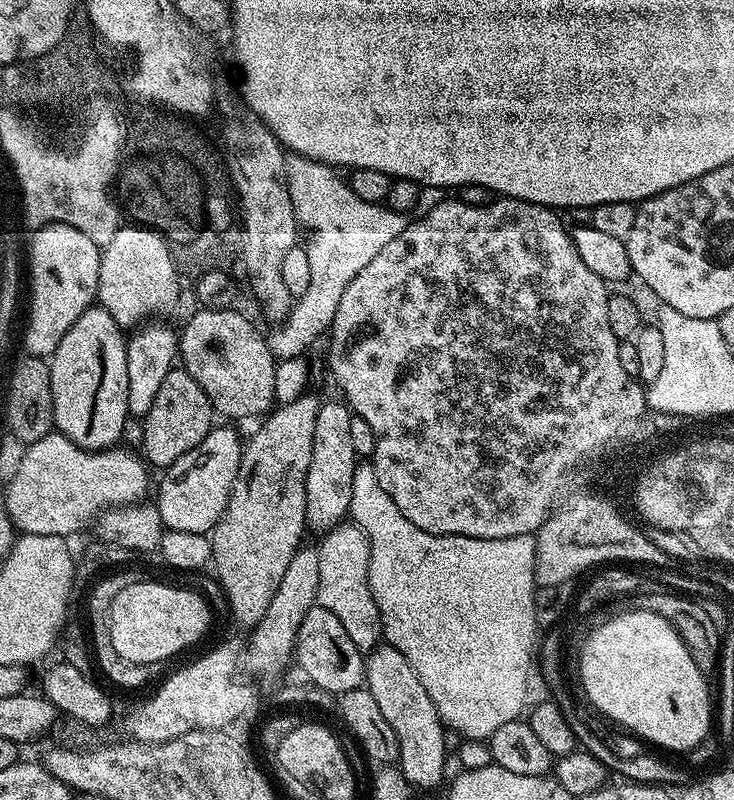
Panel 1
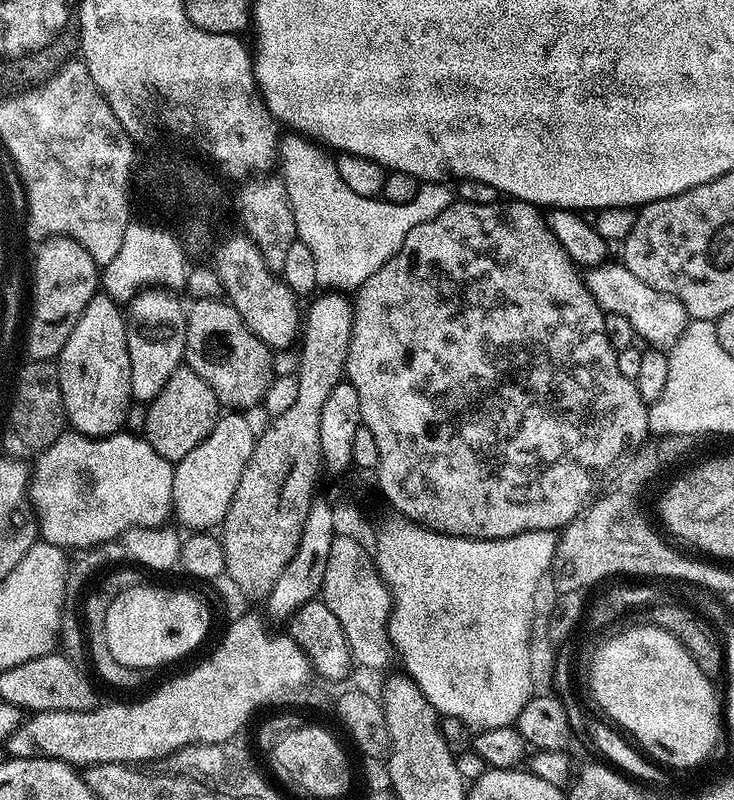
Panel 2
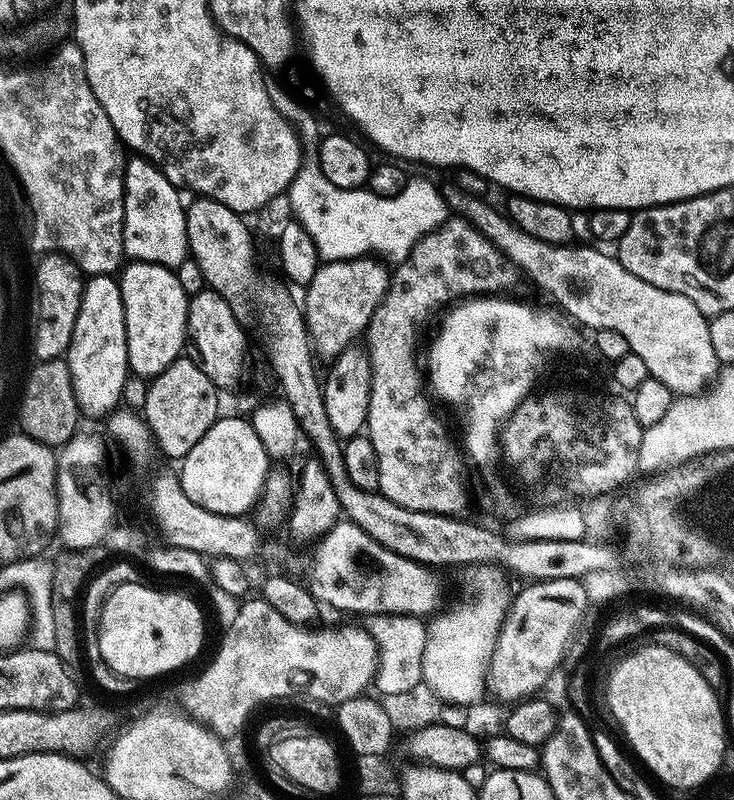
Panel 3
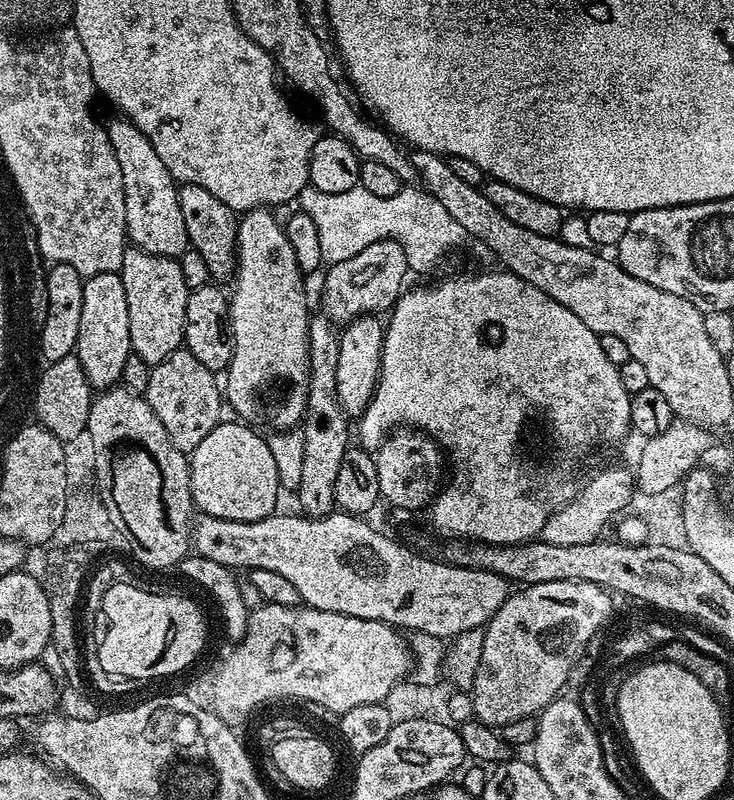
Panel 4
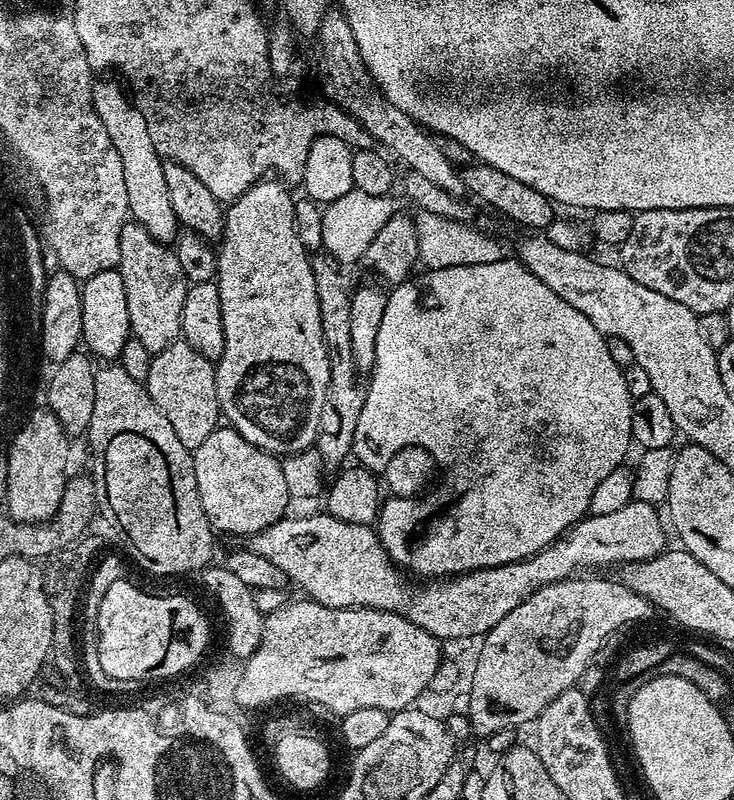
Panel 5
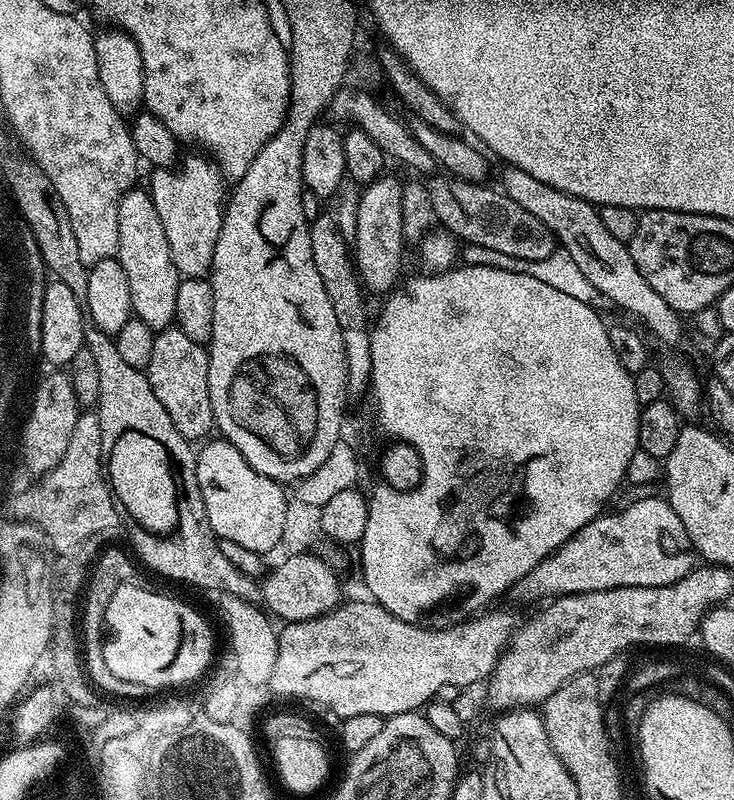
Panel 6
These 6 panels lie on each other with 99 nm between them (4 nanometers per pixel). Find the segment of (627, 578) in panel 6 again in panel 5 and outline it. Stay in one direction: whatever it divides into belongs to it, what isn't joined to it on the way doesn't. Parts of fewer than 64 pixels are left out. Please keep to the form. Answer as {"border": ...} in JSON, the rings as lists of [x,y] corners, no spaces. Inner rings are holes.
{"border":[[[641,500],[622,506],[611,514],[591,514],[572,525],[563,538],[547,544],[542,551],[528,557],[527,560],[515,560],[512,564],[503,564],[500,568],[480,568],[477,572],[453,575],[443,582],[424,582],[421,588],[412,588],[400,581],[397,565],[394,563],[379,535],[367,524],[347,524],[338,518],[321,514],[321,516],[296,516],[270,524],[266,530],[251,537],[252,551],[270,558],[274,566],[279,566],[288,575],[293,585],[304,588],[303,595],[309,600],[317,600],[322,606],[331,608],[373,608],[383,612],[398,612],[406,617],[416,628],[421,628],[443,642],[446,639],[465,637],[467,635],[489,632],[514,606],[526,602],[532,594],[554,582],[571,580],[583,568],[608,568],[622,564],[638,564],[641,560],[653,560],[665,551],[664,524],[660,521],[657,505],[647,504]]]}

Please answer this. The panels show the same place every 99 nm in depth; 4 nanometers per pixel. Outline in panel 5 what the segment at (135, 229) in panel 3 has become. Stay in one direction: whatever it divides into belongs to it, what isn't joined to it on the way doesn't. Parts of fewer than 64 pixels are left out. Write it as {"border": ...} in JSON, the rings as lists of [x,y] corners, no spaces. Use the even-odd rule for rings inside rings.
{"border":[[[108,78],[97,79],[92,85],[92,105],[96,108],[98,118],[102,118],[102,126],[106,126],[106,134],[110,134],[110,142],[114,142],[114,150],[118,150],[118,158],[122,158],[122,174],[126,174],[131,219],[143,226],[154,239],[161,242],[175,241],[178,221],[171,205],[170,192],[166,188],[162,157],[150,138],[146,118],[142,118],[119,79],[104,79]]]}

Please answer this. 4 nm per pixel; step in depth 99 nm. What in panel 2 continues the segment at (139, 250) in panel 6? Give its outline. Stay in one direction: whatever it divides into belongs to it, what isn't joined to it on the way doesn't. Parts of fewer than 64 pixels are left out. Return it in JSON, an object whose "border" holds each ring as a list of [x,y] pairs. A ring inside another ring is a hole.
{"border":[[[149,286],[136,293],[126,304],[128,353],[130,354],[130,390],[133,401],[151,402],[166,386],[170,374],[181,367],[186,346],[186,322],[188,313],[180,305],[179,295],[167,288]]]}

